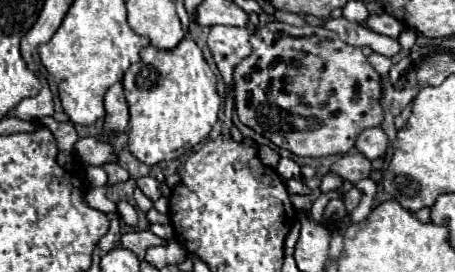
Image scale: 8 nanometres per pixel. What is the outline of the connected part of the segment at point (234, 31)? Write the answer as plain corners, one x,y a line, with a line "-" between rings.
214,25
208,35
208,49
216,61
216,67
226,83
226,101
230,101
232,91
232,71
236,65
252,53
250,31
242,27

